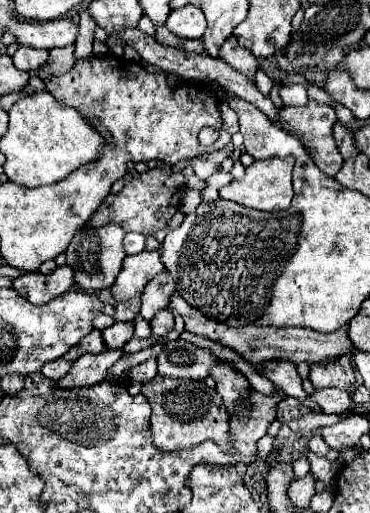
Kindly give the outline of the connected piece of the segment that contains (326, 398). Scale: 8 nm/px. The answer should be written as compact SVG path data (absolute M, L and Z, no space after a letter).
M322 388L314 396L310 396L310 400L314 400L326 414L340 414L350 410L352 406L350 394L338 388Z

